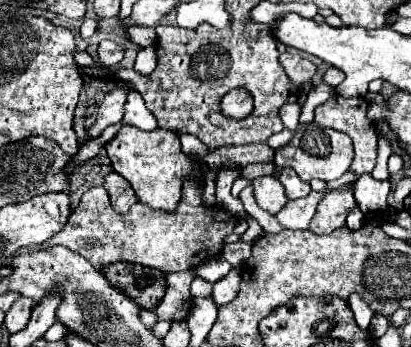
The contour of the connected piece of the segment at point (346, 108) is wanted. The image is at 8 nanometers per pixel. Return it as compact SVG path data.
M332 96L328 102L316 106L314 122L320 126L330 126L352 138L354 144L354 162L352 170L356 176L372 172L376 164L376 144L378 134L376 126L366 118L366 100L364 98L342 98Z

